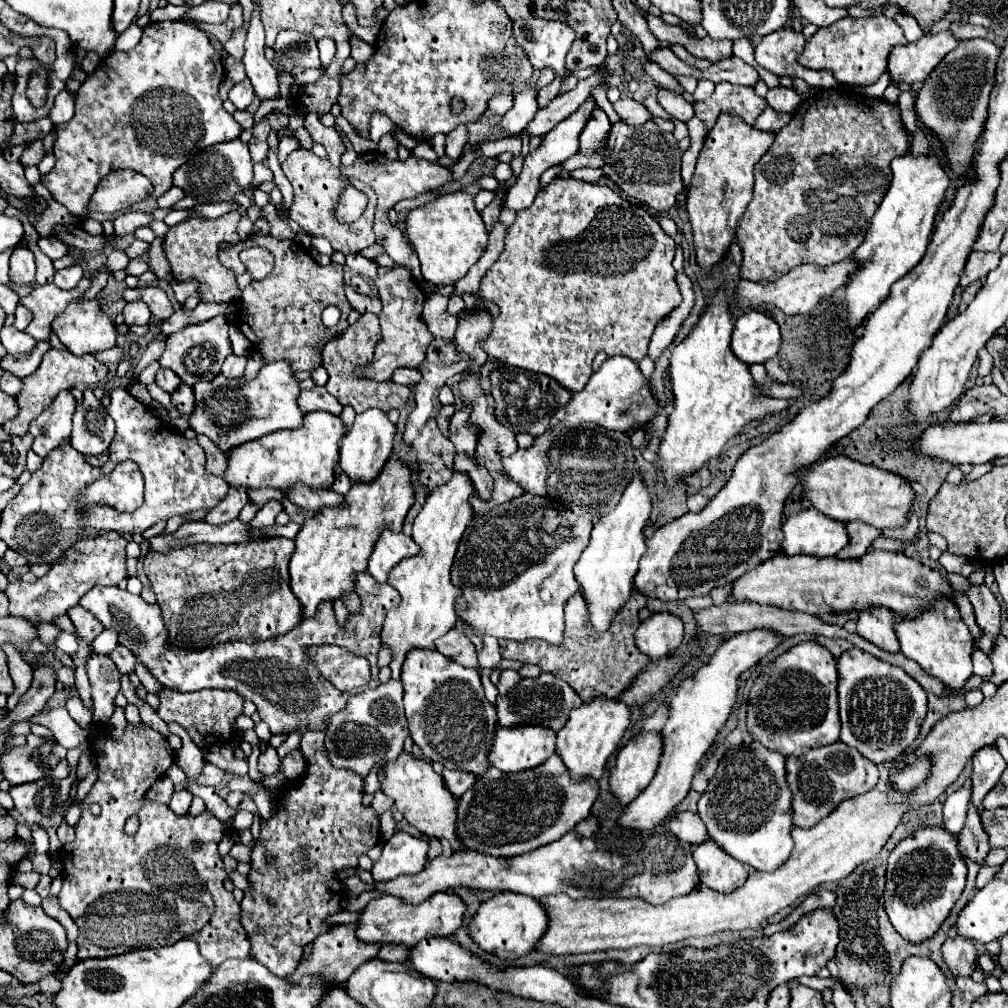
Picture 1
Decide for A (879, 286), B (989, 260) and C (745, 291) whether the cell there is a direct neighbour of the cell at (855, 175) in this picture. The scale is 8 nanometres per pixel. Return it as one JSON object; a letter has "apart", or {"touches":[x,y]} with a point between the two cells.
{"A":{"touches":[880,203]},"B":"apart","C":{"touches":[791,269]}}

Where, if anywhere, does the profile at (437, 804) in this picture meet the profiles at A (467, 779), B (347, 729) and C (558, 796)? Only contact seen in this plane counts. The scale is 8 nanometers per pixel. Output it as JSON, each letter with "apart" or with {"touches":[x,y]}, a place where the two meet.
{"A":{"touches":[447,787]},"B":{"touches":[392,760]},"C":{"touches":[456,826]}}

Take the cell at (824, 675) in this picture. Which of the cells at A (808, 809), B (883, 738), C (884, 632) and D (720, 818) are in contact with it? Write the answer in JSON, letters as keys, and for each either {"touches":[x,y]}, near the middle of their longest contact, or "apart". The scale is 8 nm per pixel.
{"A":{"touches":[813,748]},"B":{"touches":[838,699]},"C":"apart","D":{"touches":[770,747]}}

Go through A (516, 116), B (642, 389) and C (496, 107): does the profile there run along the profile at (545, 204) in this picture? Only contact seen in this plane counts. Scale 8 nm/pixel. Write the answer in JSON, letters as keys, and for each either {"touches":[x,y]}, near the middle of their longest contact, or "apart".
{"A":"apart","B":{"touches":[626,356]},"C":"apart"}

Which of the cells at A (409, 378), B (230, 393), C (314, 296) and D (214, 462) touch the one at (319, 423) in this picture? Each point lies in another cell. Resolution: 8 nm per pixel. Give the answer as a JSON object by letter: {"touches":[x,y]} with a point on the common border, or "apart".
{"A":"apart","B":{"touches":[267,434]},"C":"apart","D":{"touches":[227,466]}}

